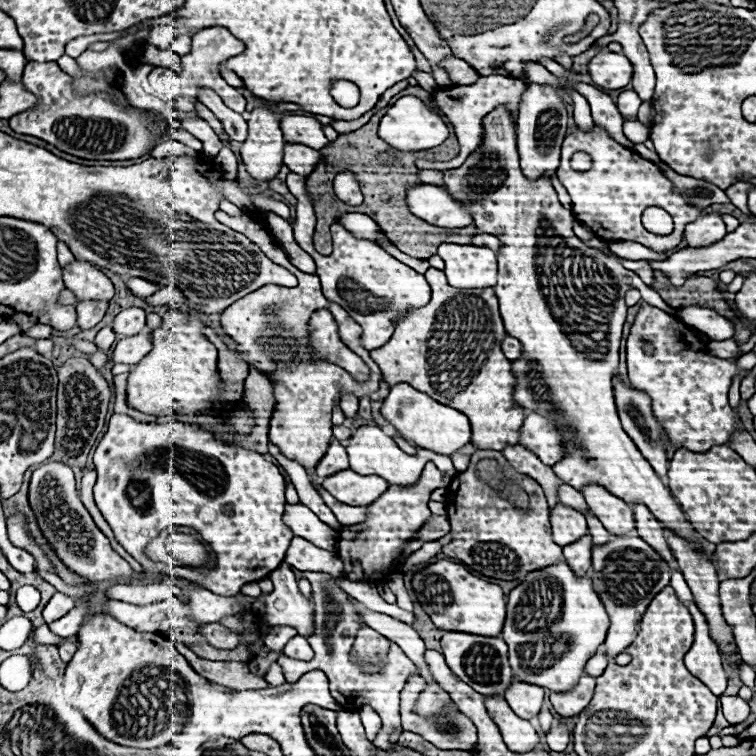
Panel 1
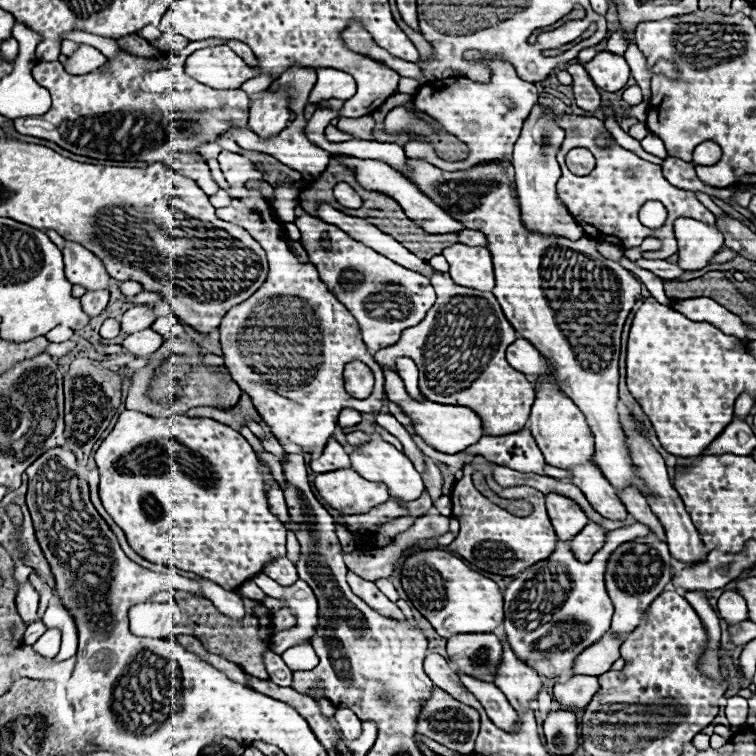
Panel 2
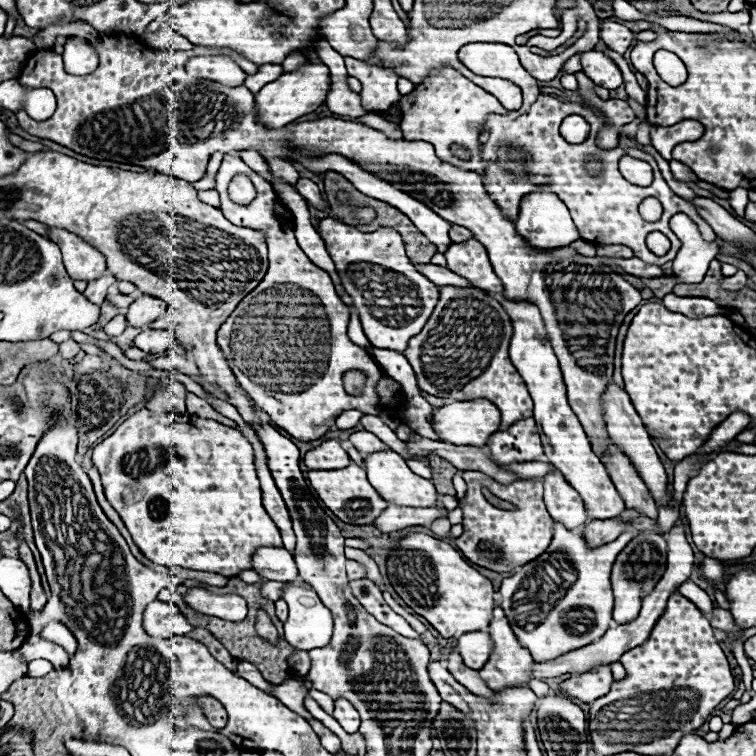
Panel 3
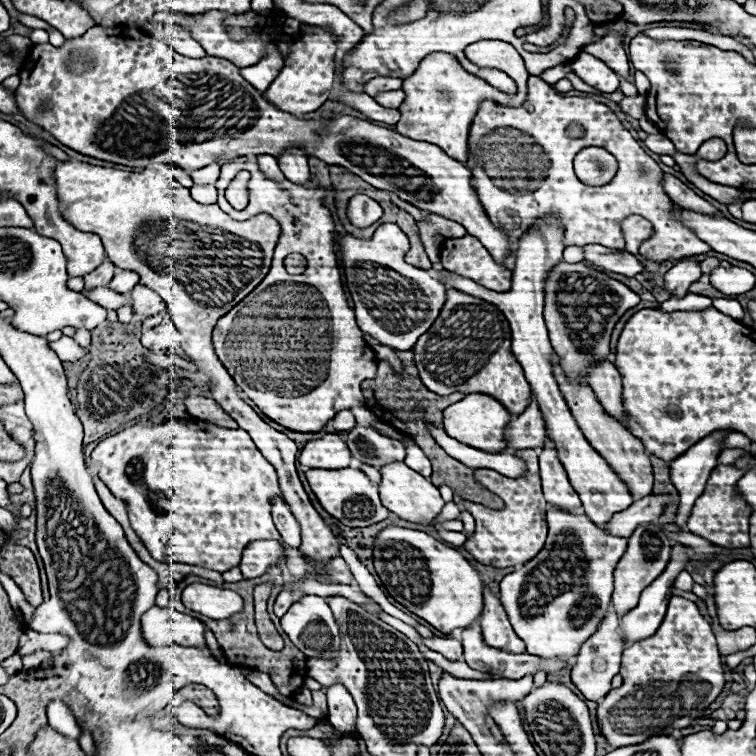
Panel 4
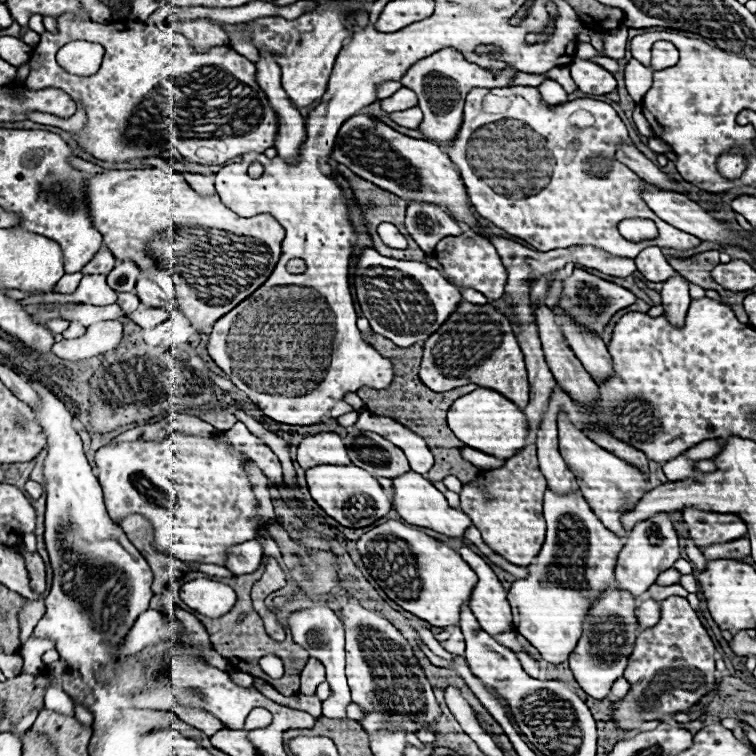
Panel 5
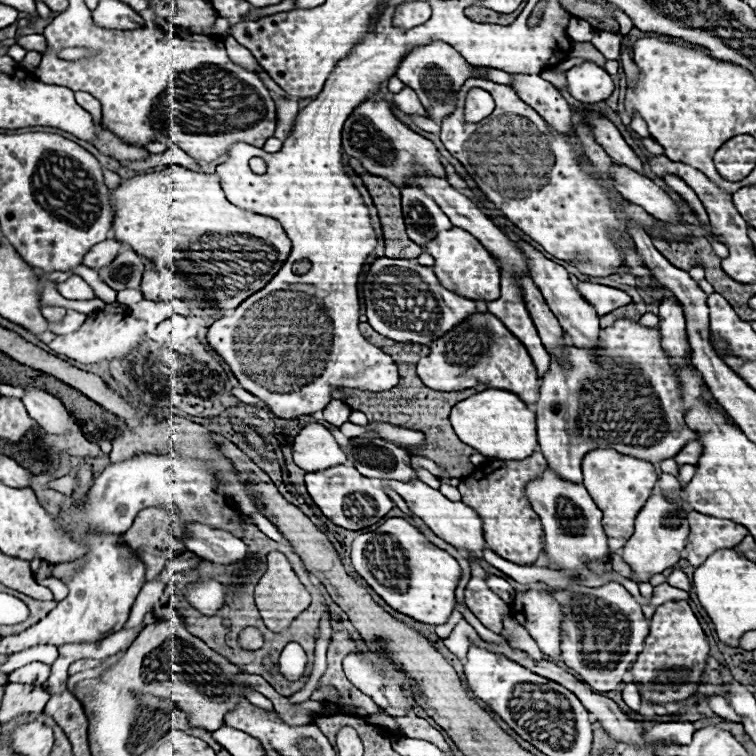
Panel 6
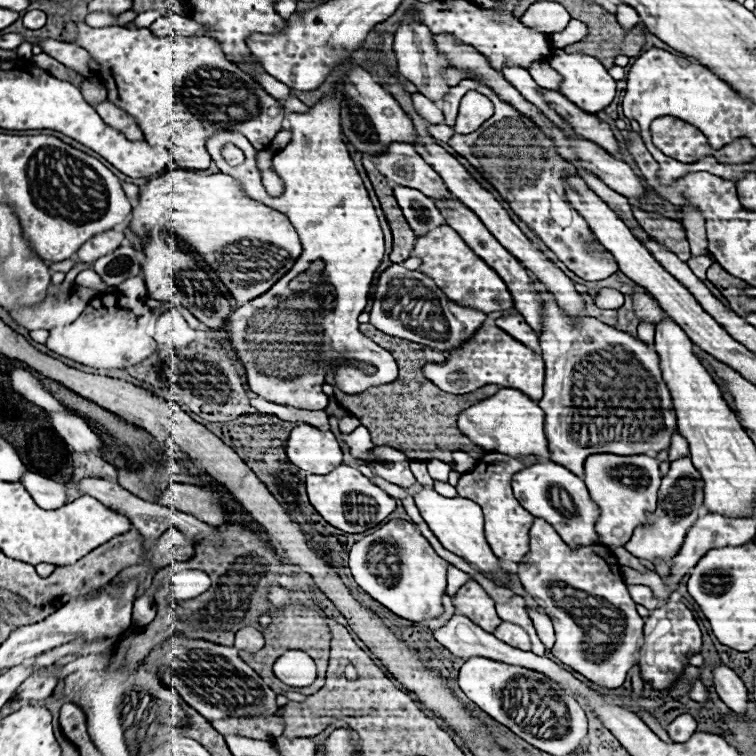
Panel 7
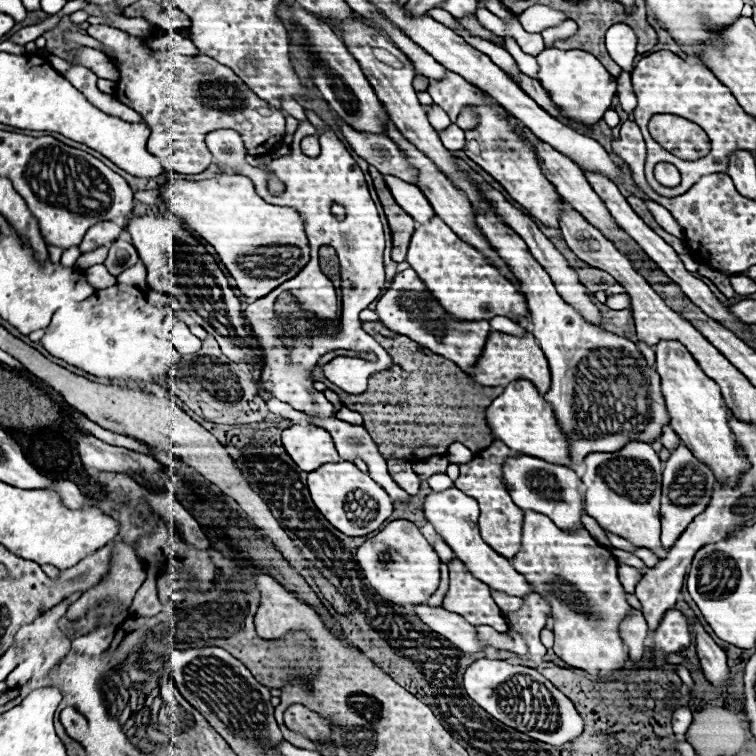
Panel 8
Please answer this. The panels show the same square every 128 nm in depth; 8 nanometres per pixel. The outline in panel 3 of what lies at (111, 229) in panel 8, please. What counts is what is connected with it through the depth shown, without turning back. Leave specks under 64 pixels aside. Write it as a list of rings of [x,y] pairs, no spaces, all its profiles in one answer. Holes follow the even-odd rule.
[[[106,272],[102,278],[98,278],[98,280],[94,280],[94,282],[88,282],[88,288],[86,288],[84,296],[86,296],[88,300],[92,300],[92,304],[102,306],[104,300],[106,300],[106,290],[108,290],[108,286],[110,286],[114,280],[116,280],[116,278],[114,278],[110,272]]]

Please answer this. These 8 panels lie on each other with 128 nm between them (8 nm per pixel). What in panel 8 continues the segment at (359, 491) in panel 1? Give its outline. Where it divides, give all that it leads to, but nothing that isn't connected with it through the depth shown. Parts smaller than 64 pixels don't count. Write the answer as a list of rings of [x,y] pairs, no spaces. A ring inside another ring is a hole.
[[[338,462],[338,464],[324,464],[322,468],[318,468],[316,472],[310,472],[308,474],[308,488],[310,488],[310,494],[312,494],[312,500],[316,504],[316,508],[324,514],[324,518],[334,526],[338,528],[340,532],[344,532],[346,536],[364,536],[368,532],[374,532],[382,526],[382,522],[392,514],[392,500],[390,496],[384,492],[382,486],[378,486],[368,474],[360,472],[352,462]],[[356,488],[360,488],[362,492],[368,492],[368,496],[372,496],[372,500],[376,500],[376,516],[368,522],[368,524],[362,524],[362,526],[356,526],[352,524],[352,520],[346,518],[346,512],[344,512],[344,496],[348,496],[348,492],[356,492]]]

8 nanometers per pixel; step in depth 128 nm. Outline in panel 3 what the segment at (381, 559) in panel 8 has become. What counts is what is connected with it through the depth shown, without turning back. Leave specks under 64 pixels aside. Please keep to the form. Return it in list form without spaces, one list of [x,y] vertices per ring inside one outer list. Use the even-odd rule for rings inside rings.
[[[408,534],[390,548],[388,578],[400,598],[424,616],[444,638],[458,638],[464,632],[486,632],[494,610],[492,582],[474,570],[466,558],[448,542],[428,534]]]

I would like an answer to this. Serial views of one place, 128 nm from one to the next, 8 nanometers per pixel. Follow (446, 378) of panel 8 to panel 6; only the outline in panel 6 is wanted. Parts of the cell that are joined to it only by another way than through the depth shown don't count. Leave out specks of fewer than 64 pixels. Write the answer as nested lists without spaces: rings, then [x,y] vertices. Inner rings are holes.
[[[366,322],[360,324],[360,332],[362,336],[370,342],[370,344],[376,344],[378,348],[382,348],[384,352],[388,352],[398,368],[400,368],[400,384],[392,390],[386,390],[386,392],[366,392],[366,390],[354,390],[354,388],[348,388],[348,400],[346,404],[352,408],[352,410],[360,410],[368,416],[370,422],[376,422],[376,420],[382,420],[382,422],[390,422],[390,424],[396,424],[396,426],[402,426],[402,428],[410,428],[410,430],[420,430],[426,434],[426,456],[432,458],[440,468],[446,470],[446,474],[450,478],[464,478],[464,476],[470,476],[474,472],[474,466],[470,462],[470,456],[474,454],[472,448],[468,448],[464,442],[458,440],[458,436],[454,434],[452,426],[450,426],[450,420],[448,420],[448,414],[452,410],[452,406],[480,390],[484,390],[486,386],[484,384],[476,384],[474,388],[466,388],[466,390],[458,390],[458,392],[436,392],[436,390],[430,390],[422,384],[422,380],[416,376],[416,364],[422,356],[428,356],[430,348],[424,346],[424,344],[402,344],[402,342],[394,342],[386,336],[380,336],[378,332],[374,332]]]

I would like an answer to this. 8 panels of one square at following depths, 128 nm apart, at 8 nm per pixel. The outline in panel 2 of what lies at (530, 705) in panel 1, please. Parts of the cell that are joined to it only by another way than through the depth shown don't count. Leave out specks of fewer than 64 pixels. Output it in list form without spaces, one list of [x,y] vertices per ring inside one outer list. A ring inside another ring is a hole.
[[[504,638],[502,642],[504,642],[504,656],[494,684],[506,694],[512,708],[518,714],[524,714],[530,710],[530,702],[534,702],[538,692],[542,690],[542,682],[540,676],[532,672],[532,668],[528,668],[522,660],[516,658],[516,654],[512,652],[512,648]]]

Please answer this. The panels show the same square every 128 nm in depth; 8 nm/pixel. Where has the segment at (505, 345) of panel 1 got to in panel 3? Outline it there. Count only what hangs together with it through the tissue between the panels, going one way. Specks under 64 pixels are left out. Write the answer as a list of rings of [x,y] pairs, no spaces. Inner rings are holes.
[[[492,294],[510,314],[514,324],[514,336],[510,342],[510,360],[524,378],[530,396],[533,400],[533,418],[538,426],[541,441],[544,442],[544,454],[552,466],[556,466],[566,482],[582,496],[588,512],[594,520],[608,520],[620,516],[620,512],[626,510],[622,498],[618,496],[604,464],[598,460],[598,456],[592,452],[588,436],[582,430],[582,424],[578,416],[572,412],[568,398],[566,398],[566,386],[562,380],[562,372],[558,366],[558,360],[546,340],[546,330],[540,318],[538,308],[532,302],[512,302],[506,300],[502,294]]]

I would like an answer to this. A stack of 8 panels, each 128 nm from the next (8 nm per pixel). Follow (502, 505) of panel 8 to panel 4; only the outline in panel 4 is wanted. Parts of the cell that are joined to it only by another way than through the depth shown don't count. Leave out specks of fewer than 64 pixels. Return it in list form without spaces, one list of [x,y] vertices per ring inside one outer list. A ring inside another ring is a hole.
[[[516,452],[518,458],[522,458],[528,464],[528,472],[520,478],[506,478],[494,470],[478,468],[474,470],[474,480],[488,488],[490,492],[498,494],[504,502],[504,510],[490,510],[476,502],[464,502],[464,508],[476,518],[476,530],[474,536],[464,542],[464,550],[468,550],[474,560],[480,564],[492,566],[492,568],[508,568],[516,564],[524,564],[536,556],[544,548],[546,542],[546,500],[542,496],[540,488],[540,476],[538,476],[538,454],[536,452]]]

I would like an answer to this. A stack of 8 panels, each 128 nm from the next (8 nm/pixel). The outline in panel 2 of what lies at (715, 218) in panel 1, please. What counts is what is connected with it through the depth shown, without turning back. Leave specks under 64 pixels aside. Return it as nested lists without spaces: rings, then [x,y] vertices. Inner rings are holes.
[[[678,218],[674,222],[674,232],[678,238],[678,264],[688,272],[704,268],[710,258],[724,246],[724,236],[716,224]]]

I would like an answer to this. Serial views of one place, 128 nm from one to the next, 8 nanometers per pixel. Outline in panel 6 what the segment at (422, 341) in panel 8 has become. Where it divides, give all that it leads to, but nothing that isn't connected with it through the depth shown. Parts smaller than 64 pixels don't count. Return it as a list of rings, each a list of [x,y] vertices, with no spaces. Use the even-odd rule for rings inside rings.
[[[386,256],[376,258],[370,264],[370,270],[364,280],[364,306],[368,324],[378,334],[388,336],[396,342],[412,342],[412,344],[430,344],[432,340],[440,338],[442,334],[446,334],[456,324],[460,324],[470,314],[476,312],[474,300],[468,300],[444,288],[438,282],[432,267],[408,260],[392,260]],[[422,310],[424,310],[424,322],[422,322]]]

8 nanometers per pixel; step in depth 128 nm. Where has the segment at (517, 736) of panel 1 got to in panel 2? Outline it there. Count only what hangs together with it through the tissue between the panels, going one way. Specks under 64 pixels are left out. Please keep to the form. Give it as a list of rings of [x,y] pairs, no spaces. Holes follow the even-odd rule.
[[[460,674],[460,680],[482,702],[482,706],[486,708],[488,718],[498,728],[504,728],[506,732],[516,732],[516,728],[518,728],[518,714],[508,704],[506,696],[494,684],[482,682],[482,680],[474,680],[474,678],[466,676],[466,674]]]

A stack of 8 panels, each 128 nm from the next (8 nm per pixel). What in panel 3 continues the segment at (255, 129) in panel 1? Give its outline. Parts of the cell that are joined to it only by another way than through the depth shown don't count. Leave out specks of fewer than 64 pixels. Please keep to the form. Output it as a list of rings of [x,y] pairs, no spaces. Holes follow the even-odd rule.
[[[308,60],[304,68],[298,68],[294,72],[284,72],[280,78],[268,82],[256,94],[256,122],[266,128],[282,128],[284,124],[290,124],[296,118],[314,112],[326,100],[328,82],[330,82],[330,72],[322,62],[314,64]]]

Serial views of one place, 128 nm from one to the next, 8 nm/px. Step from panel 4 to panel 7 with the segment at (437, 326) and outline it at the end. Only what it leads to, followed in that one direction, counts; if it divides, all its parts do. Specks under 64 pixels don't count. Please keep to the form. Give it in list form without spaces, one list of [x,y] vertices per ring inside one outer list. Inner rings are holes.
[[[486,322],[482,324],[472,338],[468,338],[460,348],[448,350],[444,364],[424,364],[424,376],[432,380],[440,390],[450,394],[464,394],[484,384],[498,384],[508,386],[524,392],[532,400],[540,400],[542,396],[542,382],[544,382],[544,362],[542,356],[532,352],[528,346],[512,340],[502,328],[496,324]]]

